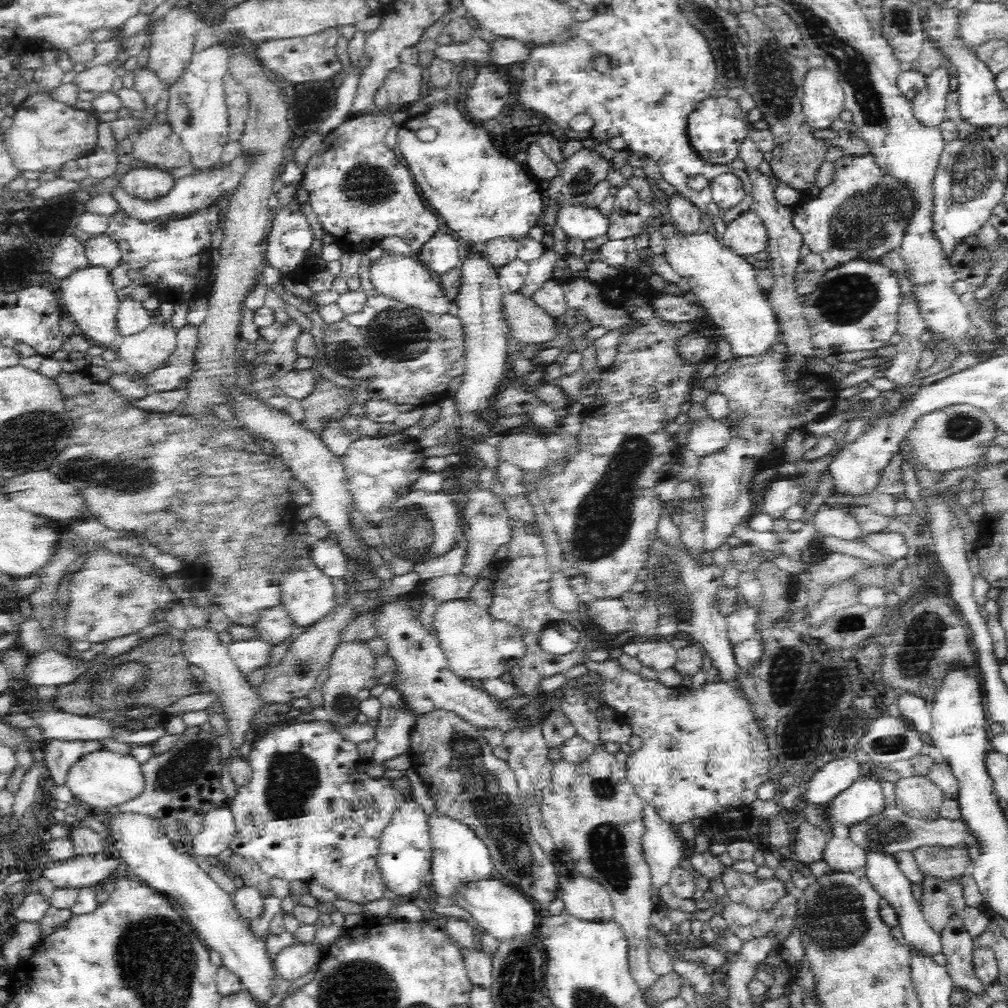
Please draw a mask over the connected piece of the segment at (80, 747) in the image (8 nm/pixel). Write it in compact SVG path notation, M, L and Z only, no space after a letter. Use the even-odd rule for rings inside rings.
M46 741L44 754L52 778L51 783L58 786L66 785L72 768L92 752L100 752L100 750L106 750L106 746L98 741Z

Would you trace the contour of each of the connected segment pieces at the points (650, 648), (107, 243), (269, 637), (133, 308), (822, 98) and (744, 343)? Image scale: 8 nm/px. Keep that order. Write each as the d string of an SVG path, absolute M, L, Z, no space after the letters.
M650 640L639 645L640 652L638 652L637 659L644 668L652 668L654 672L660 674L676 664L677 649L668 641Z
M106 233L88 238L84 242L84 249L86 249L86 256L91 266L100 266L111 271L120 262L123 262L118 243L114 242Z
M280 604L270 610L264 610L260 620L254 624L254 628L259 639L278 645L292 634L295 626L291 623L285 608Z
M130 298L122 300L118 312L119 332L124 338L135 336L151 326L153 314L146 310L142 302Z
M825 66L812 68L806 73L801 98L801 111L804 113L809 126L814 130L830 128L830 124L839 118L839 114L844 108L844 98L845 95L839 81L834 73Z
M670 216L661 222L661 226L666 240L663 253L666 262L676 274L686 278L698 297L701 313L716 324L717 337L731 342L736 357L758 356L771 350L778 343L780 324L767 300L766 291L757 284L754 266L706 230L684 231Z

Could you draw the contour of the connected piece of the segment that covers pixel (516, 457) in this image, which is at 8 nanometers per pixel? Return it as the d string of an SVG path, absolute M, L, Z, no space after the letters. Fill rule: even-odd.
M504 434L497 446L499 459L506 459L523 471L540 470L548 464L548 447L544 437L533 434Z

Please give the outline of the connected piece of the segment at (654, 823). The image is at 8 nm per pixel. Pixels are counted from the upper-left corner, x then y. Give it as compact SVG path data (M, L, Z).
M645 806L647 828L642 838L642 851L651 872L652 894L658 894L670 880L672 870L683 866L684 844L677 829L668 827L652 807Z

